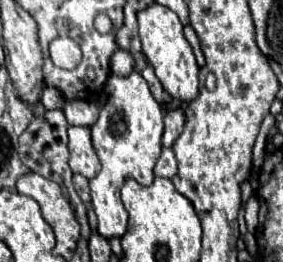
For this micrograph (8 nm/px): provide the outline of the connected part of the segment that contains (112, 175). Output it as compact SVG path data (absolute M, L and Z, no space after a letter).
M131 72L125 78L109 76L105 90L109 90L109 102L103 106L99 120L91 126L91 140L101 160L101 172L89 182L89 188L91 204L99 220L99 236L111 240L121 238L128 227L128 213L119 194L121 184L127 178L135 178L143 186L149 186L155 180L153 168L161 154L163 114L139 72Z

